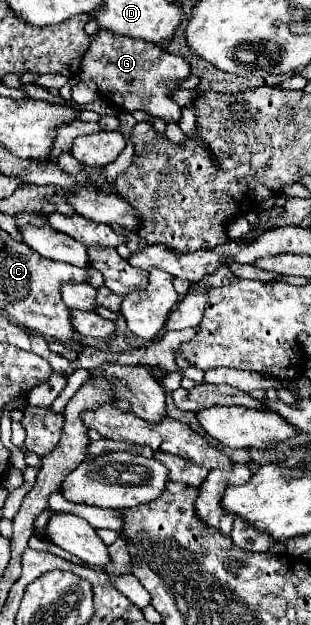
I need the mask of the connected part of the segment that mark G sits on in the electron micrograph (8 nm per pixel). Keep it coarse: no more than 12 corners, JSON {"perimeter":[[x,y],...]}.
{"perimeter":[[99,30],[79,78],[125,112],[179,122],[183,56]]}

